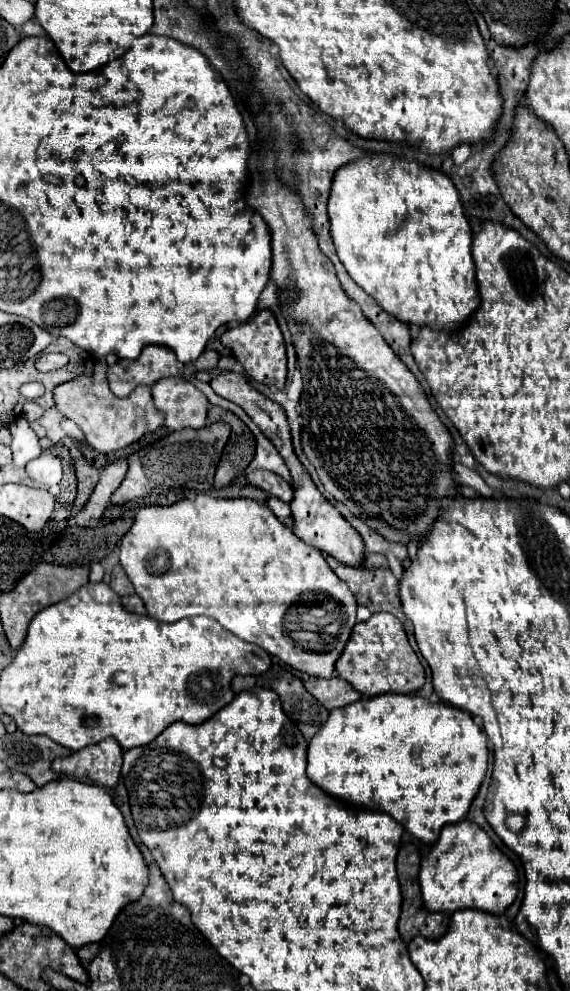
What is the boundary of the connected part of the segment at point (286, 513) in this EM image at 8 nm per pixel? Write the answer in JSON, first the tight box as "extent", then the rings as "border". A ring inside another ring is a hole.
{"extent":[267,497,293,527],"border":[[[269,497],[269,499],[267,499],[267,507],[275,513],[275,517],[277,517],[281,523],[285,523],[287,527],[291,527],[293,517],[291,517],[291,511],[289,511],[289,505],[287,505],[287,503],[279,501],[277,497]]]}

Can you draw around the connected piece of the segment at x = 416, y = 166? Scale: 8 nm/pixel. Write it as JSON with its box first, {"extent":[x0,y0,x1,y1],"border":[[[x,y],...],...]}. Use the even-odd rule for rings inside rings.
{"extent":[327,153,479,329],"border":[[[369,153],[335,171],[327,215],[337,255],[351,279],[403,323],[457,329],[475,311],[475,305],[479,305],[471,259],[473,233],[455,185],[441,171],[415,161],[399,161],[387,153]]]}

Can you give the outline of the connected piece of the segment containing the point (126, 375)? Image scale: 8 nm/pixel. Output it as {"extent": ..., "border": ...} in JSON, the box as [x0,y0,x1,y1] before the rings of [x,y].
{"extent":[107,345,197,397],"border":[[[147,345],[137,359],[119,359],[107,369],[109,387],[117,397],[127,397],[139,385],[153,385],[163,377],[185,377],[189,371],[195,371],[197,365],[181,365],[167,347]]]}

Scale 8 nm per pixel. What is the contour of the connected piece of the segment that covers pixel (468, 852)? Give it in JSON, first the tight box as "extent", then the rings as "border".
{"extent":[419,819,517,915],"border":[[[469,819],[443,827],[439,841],[421,861],[419,873],[425,907],[441,913],[479,909],[501,915],[517,897],[517,881],[517,869],[511,859],[495,847],[485,829]]]}

